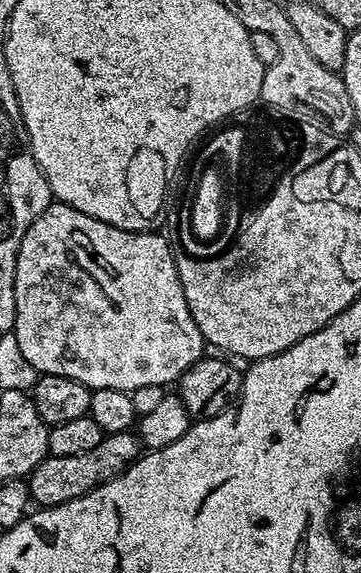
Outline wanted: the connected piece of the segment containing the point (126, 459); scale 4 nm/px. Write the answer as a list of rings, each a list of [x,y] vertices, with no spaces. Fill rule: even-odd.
[[[124,430],[106,434],[96,448],[91,448],[91,452],[82,452],[80,456],[50,456],[41,461],[29,473],[29,497],[41,508],[67,504],[128,470],[129,465],[141,457],[142,453],[141,440],[136,433]]]

